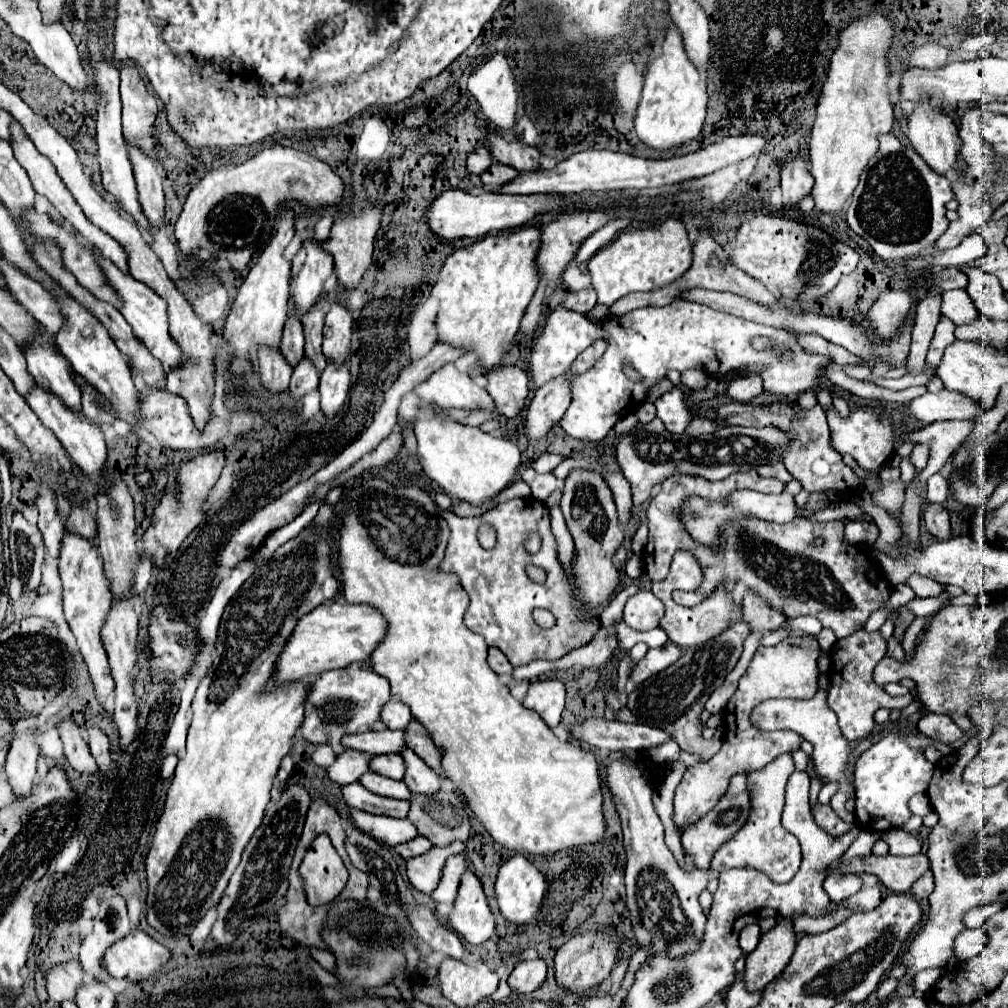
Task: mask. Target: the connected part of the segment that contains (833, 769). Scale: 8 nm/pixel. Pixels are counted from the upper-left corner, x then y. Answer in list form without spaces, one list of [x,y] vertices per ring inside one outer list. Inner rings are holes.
[[[822,676],[822,678],[818,680],[818,692],[816,692],[812,698],[804,698],[804,700],[798,700],[798,698],[784,698],[784,700],[766,700],[766,702],[760,702],[760,704],[752,710],[750,722],[752,722],[756,728],[766,730],[766,732],[772,732],[772,730],[794,730],[794,732],[798,732],[804,740],[812,742],[812,746],[814,746],[812,762],[814,762],[816,776],[818,776],[822,782],[836,782],[836,784],[838,784],[838,792],[832,796],[830,806],[840,814],[842,820],[852,822],[854,816],[844,810],[844,804],[846,804],[846,800],[854,794],[854,786],[852,786],[852,782],[848,780],[850,758],[854,756],[854,750],[850,748],[848,740],[842,736],[842,732],[840,732],[840,728],[838,728],[836,714],[830,710],[828,702],[826,702],[828,690],[830,690],[830,680],[828,680],[828,676]]]

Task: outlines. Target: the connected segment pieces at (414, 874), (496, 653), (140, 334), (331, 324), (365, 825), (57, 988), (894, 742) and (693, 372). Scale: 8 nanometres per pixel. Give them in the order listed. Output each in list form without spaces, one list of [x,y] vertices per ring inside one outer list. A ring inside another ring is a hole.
[[[454,842],[452,846],[446,846],[446,848],[434,846],[428,854],[408,860],[406,872],[412,886],[424,894],[432,894],[440,882],[440,874],[446,860],[454,854],[464,854],[464,850],[466,850],[466,844]]]
[[[490,648],[490,652],[488,652],[488,664],[490,664],[490,668],[496,674],[500,674],[500,676],[512,676],[514,668],[512,668],[512,664],[508,662],[508,658],[500,650]]]
[[[96,254],[96,258],[98,258],[98,262],[104,270],[104,276],[110,278],[110,284],[114,286],[114,290],[124,300],[124,306],[122,306],[120,312],[124,314],[126,322],[132,326],[136,340],[142,342],[150,350],[150,354],[162,362],[162,366],[166,370],[182,368],[184,366],[184,354],[182,354],[178,342],[168,332],[168,306],[166,306],[164,298],[160,298],[152,288],[144,286],[142,282],[134,280],[132,276],[120,274],[120,270],[116,270],[116,266],[112,266],[112,262],[108,262],[106,258],[100,258],[100,254]]]
[[[332,302],[324,324],[322,352],[326,358],[338,360],[338,362],[346,358],[346,350],[352,338],[352,328],[354,328],[354,318],[350,310],[340,302]]]
[[[350,810],[350,816],[360,830],[372,834],[376,840],[382,840],[390,846],[410,842],[412,838],[418,836],[416,826],[408,818],[398,820],[388,816],[372,816],[372,814],[364,814],[362,810]]]
[[[64,962],[56,964],[48,970],[46,974],[46,990],[48,996],[54,998],[56,1002],[62,1002],[64,998],[74,998],[76,986],[82,982],[82,972],[78,962]]]
[[[890,732],[890,734],[882,736],[878,742],[874,742],[856,760],[856,766],[854,766],[854,784],[856,784],[856,810],[854,810],[854,816],[856,816],[858,826],[862,830],[876,830],[876,832],[888,832],[888,830],[900,828],[912,816],[912,812],[908,808],[908,800],[918,792],[926,792],[932,774],[934,774],[934,764],[930,764],[924,758],[920,748],[908,746],[906,734]]]
[[[693,368],[681,374],[681,383],[689,390],[701,390],[706,387],[709,377],[700,368]]]

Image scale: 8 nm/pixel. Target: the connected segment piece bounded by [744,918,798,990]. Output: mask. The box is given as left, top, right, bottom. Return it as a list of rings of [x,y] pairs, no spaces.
[[[778,920],[778,924],[760,936],[754,952],[746,954],[746,986],[760,990],[778,978],[788,966],[798,944],[798,934],[792,920]]]

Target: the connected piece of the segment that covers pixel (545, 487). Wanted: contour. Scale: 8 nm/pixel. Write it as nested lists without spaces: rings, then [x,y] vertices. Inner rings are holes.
[[[524,468],[520,474],[520,480],[526,482],[532,488],[532,496],[538,500],[548,500],[550,492],[554,492],[556,488],[562,488],[562,480],[554,478],[550,472],[548,474],[538,474],[534,472],[534,468]]]

